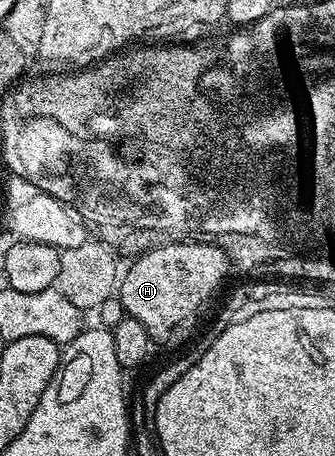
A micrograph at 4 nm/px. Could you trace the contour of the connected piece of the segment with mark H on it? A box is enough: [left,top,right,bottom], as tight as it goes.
[119,241,231,343]

